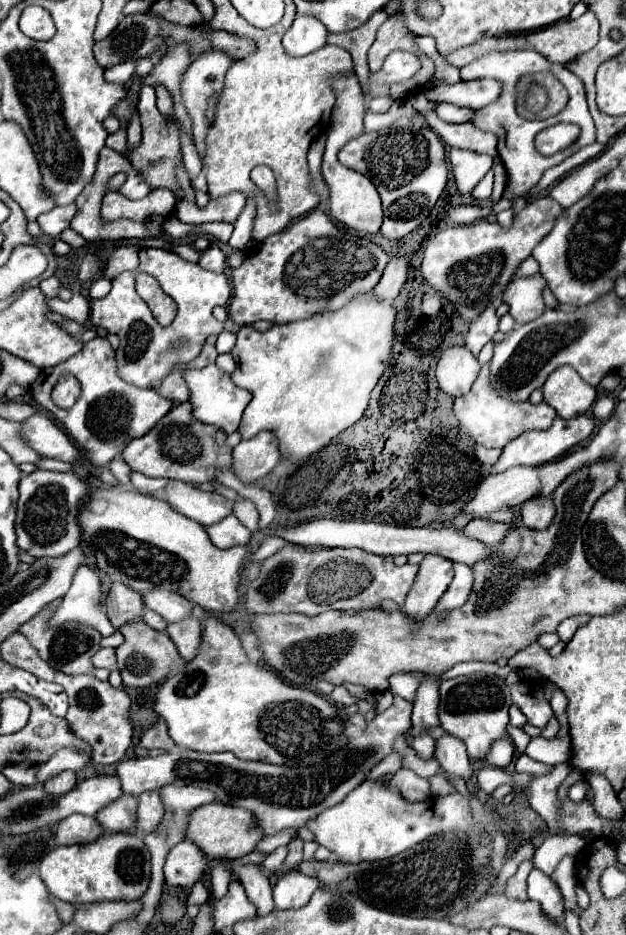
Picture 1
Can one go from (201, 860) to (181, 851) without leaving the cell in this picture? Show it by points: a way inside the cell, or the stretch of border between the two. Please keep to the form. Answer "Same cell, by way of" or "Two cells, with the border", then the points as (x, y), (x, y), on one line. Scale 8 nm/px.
Same cell, by way of (191, 852)

